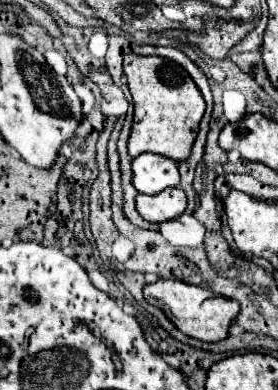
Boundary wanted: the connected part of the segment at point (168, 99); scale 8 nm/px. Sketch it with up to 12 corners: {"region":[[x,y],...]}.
{"region":[[127,54],[129,154],[187,160],[205,100],[185,68]]}

